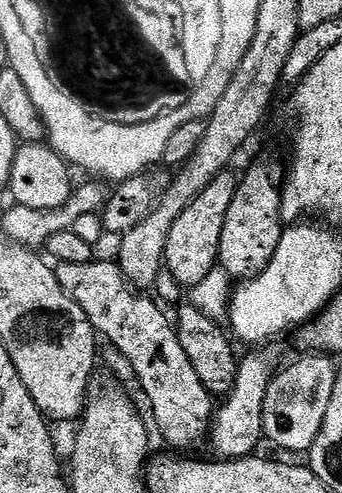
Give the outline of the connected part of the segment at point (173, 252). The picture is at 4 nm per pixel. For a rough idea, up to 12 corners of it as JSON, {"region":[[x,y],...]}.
{"region":[[218,174],[175,220],[164,268],[179,284],[218,268],[238,178]]}

